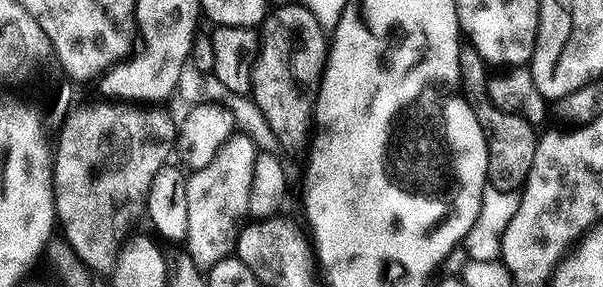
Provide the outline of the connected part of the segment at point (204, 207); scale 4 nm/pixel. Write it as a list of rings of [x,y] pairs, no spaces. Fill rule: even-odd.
[[[234,134],[207,166],[188,173],[187,252],[198,266],[212,266],[234,255],[239,225],[249,216],[248,203],[258,153],[251,138]]]

